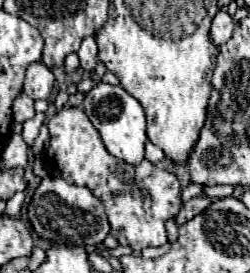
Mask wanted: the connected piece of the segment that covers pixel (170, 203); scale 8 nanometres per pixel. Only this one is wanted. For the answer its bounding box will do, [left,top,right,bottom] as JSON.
[45,107,181,251]

